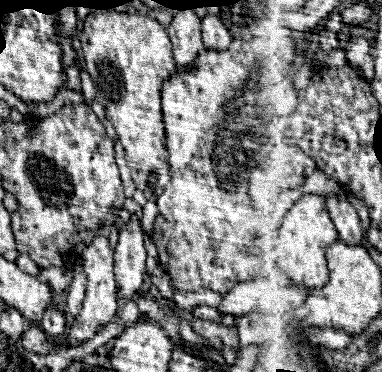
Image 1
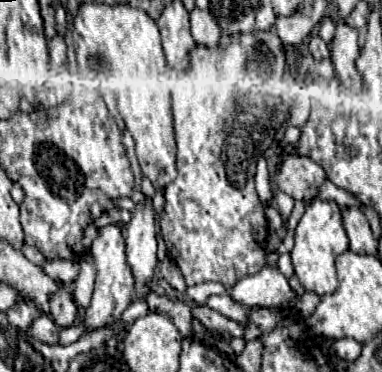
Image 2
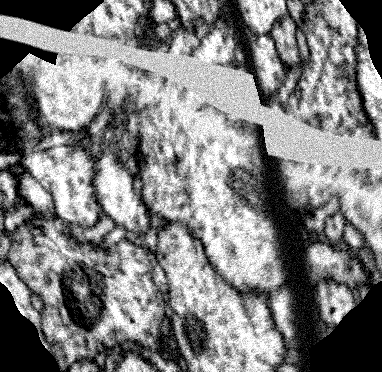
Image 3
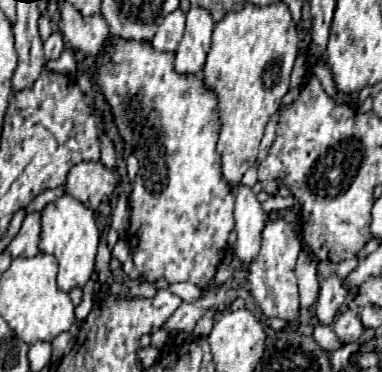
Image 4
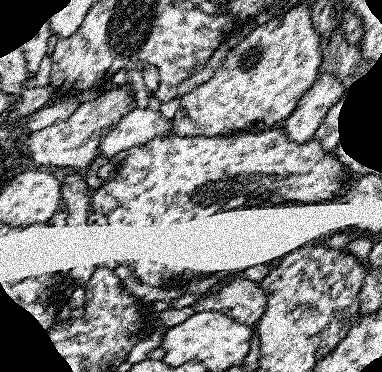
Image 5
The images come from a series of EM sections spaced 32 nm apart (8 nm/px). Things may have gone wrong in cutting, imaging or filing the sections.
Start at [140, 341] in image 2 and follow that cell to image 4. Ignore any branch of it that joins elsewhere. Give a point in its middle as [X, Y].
[237, 342]

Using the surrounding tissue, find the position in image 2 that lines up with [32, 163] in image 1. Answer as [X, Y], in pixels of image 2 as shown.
[42, 155]

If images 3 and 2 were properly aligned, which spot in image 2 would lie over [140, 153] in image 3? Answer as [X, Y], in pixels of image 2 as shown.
[170, 256]

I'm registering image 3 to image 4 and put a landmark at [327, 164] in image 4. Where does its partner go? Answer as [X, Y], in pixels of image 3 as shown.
[93, 294]

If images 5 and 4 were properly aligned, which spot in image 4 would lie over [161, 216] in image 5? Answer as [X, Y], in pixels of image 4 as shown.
[161, 232]

